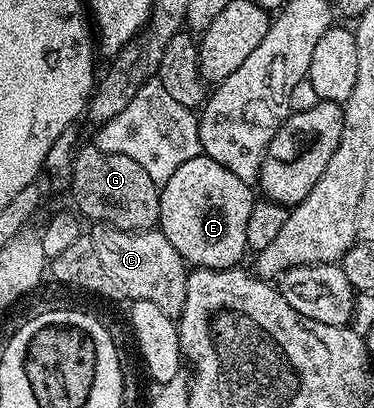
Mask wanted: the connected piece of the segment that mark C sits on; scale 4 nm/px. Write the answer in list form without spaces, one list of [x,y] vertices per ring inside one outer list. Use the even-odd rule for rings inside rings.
[[[97,224],[91,233],[95,246],[95,254],[99,254],[99,262],[103,262],[103,270],[119,282],[122,293],[130,301],[142,300],[155,302],[163,314],[174,318],[180,317],[185,301],[185,277],[187,265],[180,254],[167,242],[167,238],[159,230],[147,232],[128,232],[112,228],[110,224]]]

